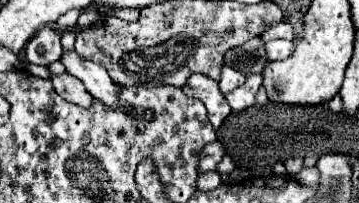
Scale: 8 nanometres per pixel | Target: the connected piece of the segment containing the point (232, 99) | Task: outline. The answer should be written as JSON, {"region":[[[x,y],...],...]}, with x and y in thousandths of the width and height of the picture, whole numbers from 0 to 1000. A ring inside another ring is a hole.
{"region":[[[705,365],[705,374],[688,374],[688,404],[671,424],[671,433],[660,433],[660,443],[649,443],[649,453],[638,453],[627,483],[632,483],[632,502],[638,502],[638,522],[655,542],[655,552],[671,552],[671,542],[688,542],[688,532],[699,532],[705,512],[710,512],[710,463],[716,463],[716,443],[721,443],[721,424],[727,424],[727,365]]]}

